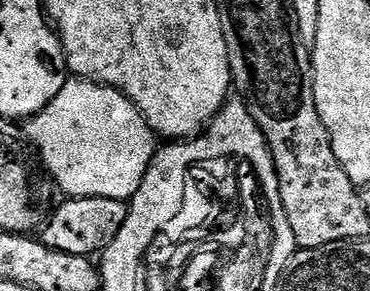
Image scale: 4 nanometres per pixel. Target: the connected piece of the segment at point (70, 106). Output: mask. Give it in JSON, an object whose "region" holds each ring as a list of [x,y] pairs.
{"region":[[[84,80],[66,81],[65,87],[59,92],[59,96],[55,96],[55,100],[51,100],[51,104],[47,104],[47,108],[43,108],[37,114],[34,114],[32,118],[28,119],[28,121],[24,123],[24,126],[26,134],[24,134],[24,137],[27,139],[27,142],[27,137],[29,137],[30,144],[37,149],[37,154],[41,157],[42,164],[49,169],[50,176],[57,181],[57,186],[65,193],[64,197],[66,199],[106,198],[107,200],[119,200],[120,202],[128,203],[135,196],[135,192],[139,184],[142,183],[143,176],[155,153],[155,145],[153,146],[153,142],[155,143],[155,135],[145,122],[145,118],[139,112],[139,108],[135,108],[135,104],[132,100],[127,96],[123,96],[115,88],[100,86],[94,82]]]}

